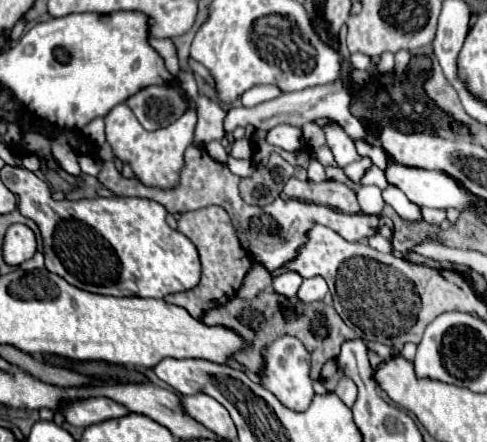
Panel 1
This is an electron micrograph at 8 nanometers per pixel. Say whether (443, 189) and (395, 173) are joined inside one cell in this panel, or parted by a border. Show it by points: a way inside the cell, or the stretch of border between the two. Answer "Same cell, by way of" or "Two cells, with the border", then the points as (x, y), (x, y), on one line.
Same cell, by way of (419, 186)

